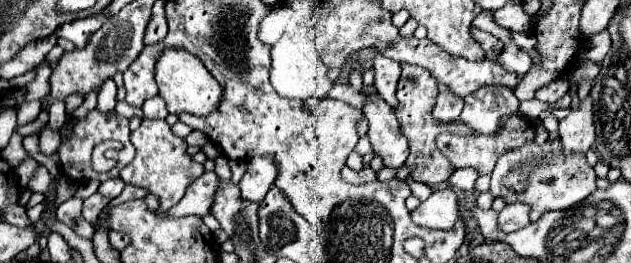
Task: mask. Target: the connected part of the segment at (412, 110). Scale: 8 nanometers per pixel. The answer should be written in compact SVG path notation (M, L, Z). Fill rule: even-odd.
M402 64L402 76L400 76L398 94L396 94L398 108L394 110L394 114L400 122L402 134L408 138L408 144L410 144L410 156L406 160L406 166L410 168L410 176L418 182L428 184L428 186L448 180L448 176L454 172L448 159L438 152L436 138L444 131L462 136L468 136L471 133L469 125L464 122L440 125L436 120L432 120L430 112L436 104L436 96L438 96L438 86L436 86L434 76L428 70L420 68L420 66L412 66L412 64Z

